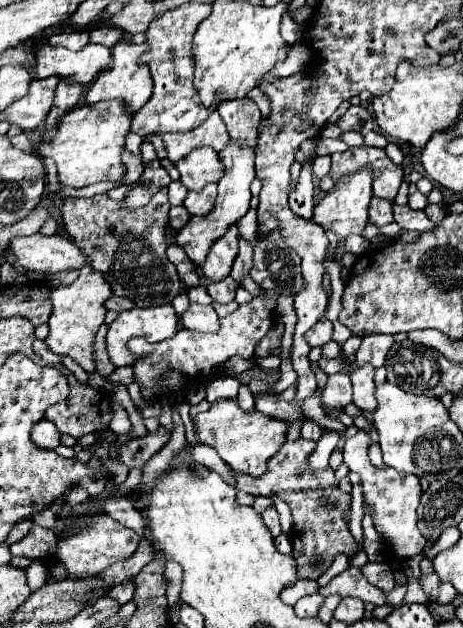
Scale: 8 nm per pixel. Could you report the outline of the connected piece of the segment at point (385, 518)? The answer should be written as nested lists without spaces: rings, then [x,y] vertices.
[[[358,431],[352,439],[346,441],[344,445],[344,463],[348,465],[350,471],[360,473],[362,479],[362,489],[364,489],[364,503],[370,507],[370,515],[374,519],[374,527],[378,535],[384,539],[386,547],[392,549],[392,555],[410,559],[418,553],[424,551],[426,537],[422,537],[418,529],[418,515],[416,507],[420,503],[420,479],[412,473],[398,473],[390,467],[374,469],[374,465],[368,459],[368,445],[370,437],[364,431]]]

